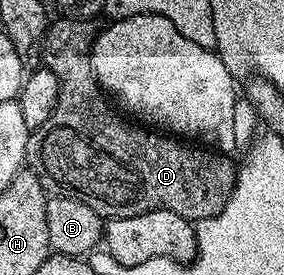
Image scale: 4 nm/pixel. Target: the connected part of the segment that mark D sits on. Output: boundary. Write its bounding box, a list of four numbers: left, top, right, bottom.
[27,16,237,223]

